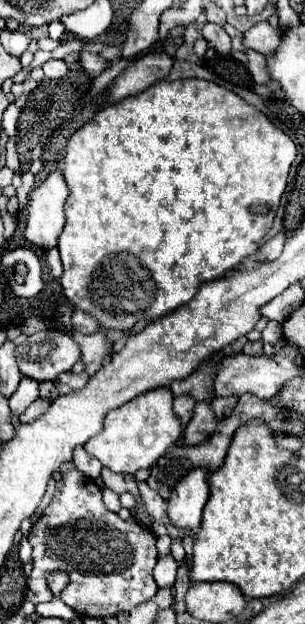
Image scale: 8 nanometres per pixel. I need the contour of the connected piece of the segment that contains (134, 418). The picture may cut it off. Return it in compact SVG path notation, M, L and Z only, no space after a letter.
M159 387L137 395L115 411L109 411L103 419L103 431L83 447L113 473L135 473L139 469L149 469L173 443L177 443L179 437L181 425L173 413L173 395L167 387Z

